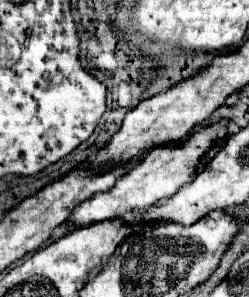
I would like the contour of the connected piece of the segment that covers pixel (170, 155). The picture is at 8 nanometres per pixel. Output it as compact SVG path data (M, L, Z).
M222 118L220 124L212 124L208 128L198 130L196 134L188 136L186 142L182 146L162 146L162 148L154 148L150 154L146 154L138 164L134 164L122 178L118 178L116 184L124 184L124 192L102 192L92 196L86 202L80 202L72 214L70 214L70 224L74 228L86 228L94 222L104 222L104 220L114 220L114 218L122 218L124 214L132 212L132 210L146 210L154 204L158 204L160 200L176 194L176 190L188 182L194 180L194 172L196 166L202 158L202 154L212 146L214 140L224 138L228 134L228 120Z

